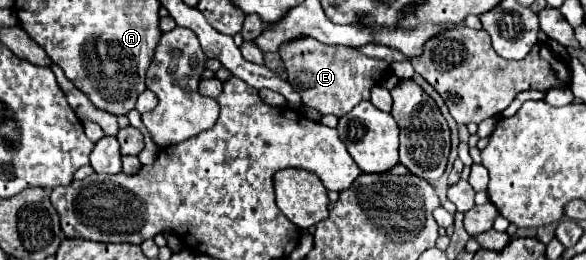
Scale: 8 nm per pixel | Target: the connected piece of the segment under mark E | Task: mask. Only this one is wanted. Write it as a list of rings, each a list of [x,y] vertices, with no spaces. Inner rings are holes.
[[[297,39],[297,43],[285,43],[279,55],[285,63],[287,81],[301,95],[303,105],[319,111],[321,115],[347,115],[357,103],[369,101],[371,89],[391,73],[391,63],[385,59],[367,57],[359,49],[343,45],[323,45],[315,39]]]

